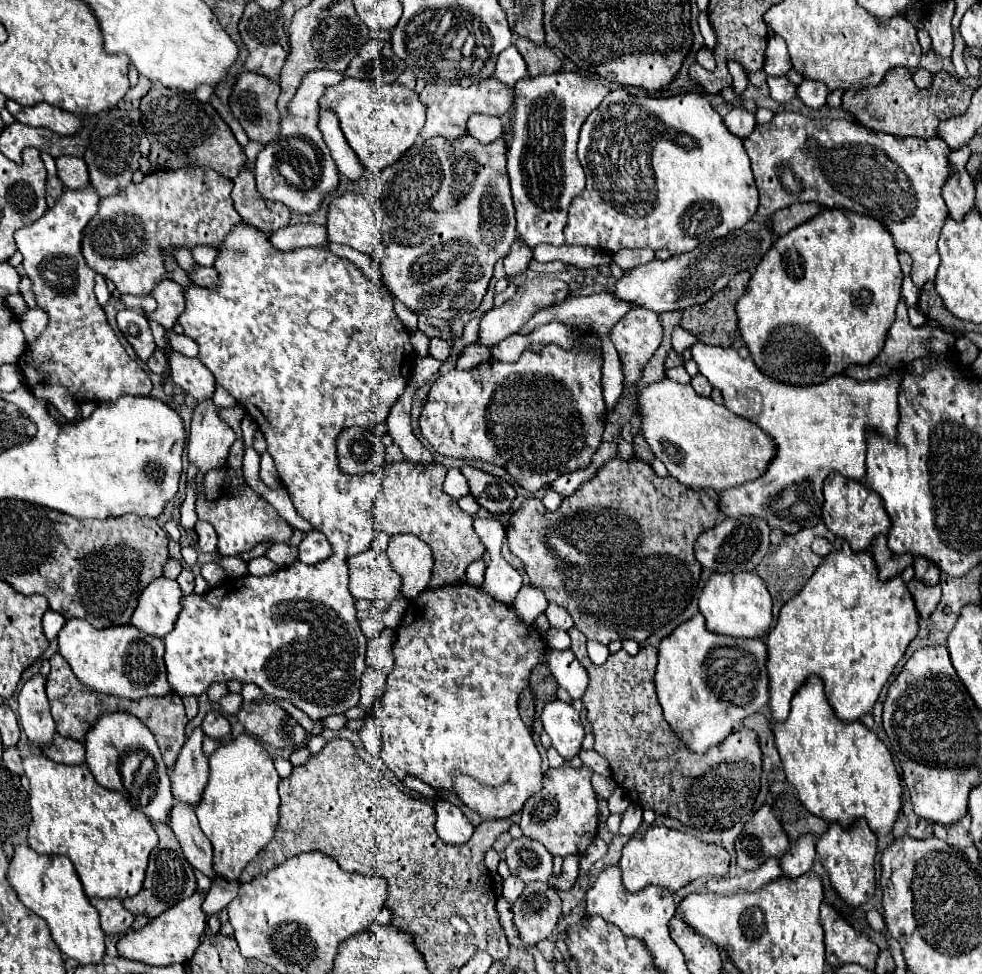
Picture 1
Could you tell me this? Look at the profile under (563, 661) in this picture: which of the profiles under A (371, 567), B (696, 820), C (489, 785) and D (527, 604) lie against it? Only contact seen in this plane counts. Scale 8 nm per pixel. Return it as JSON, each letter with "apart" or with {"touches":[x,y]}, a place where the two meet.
{"A":"apart","B":{"touches":[584,670]},"C":{"touches":[543,654]},"D":"apart"}

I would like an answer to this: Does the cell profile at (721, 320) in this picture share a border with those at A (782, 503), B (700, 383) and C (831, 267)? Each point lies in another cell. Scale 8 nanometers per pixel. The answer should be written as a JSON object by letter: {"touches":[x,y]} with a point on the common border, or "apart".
{"A":{"touches":[714,345]},"B":"apart","C":{"touches":[736,303]}}

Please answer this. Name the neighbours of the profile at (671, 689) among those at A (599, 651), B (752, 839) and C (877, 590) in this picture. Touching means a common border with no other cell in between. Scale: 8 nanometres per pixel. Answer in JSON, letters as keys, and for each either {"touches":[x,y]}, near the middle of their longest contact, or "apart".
{"A":"apart","B":"apart","C":{"touches":[766,672]}}

